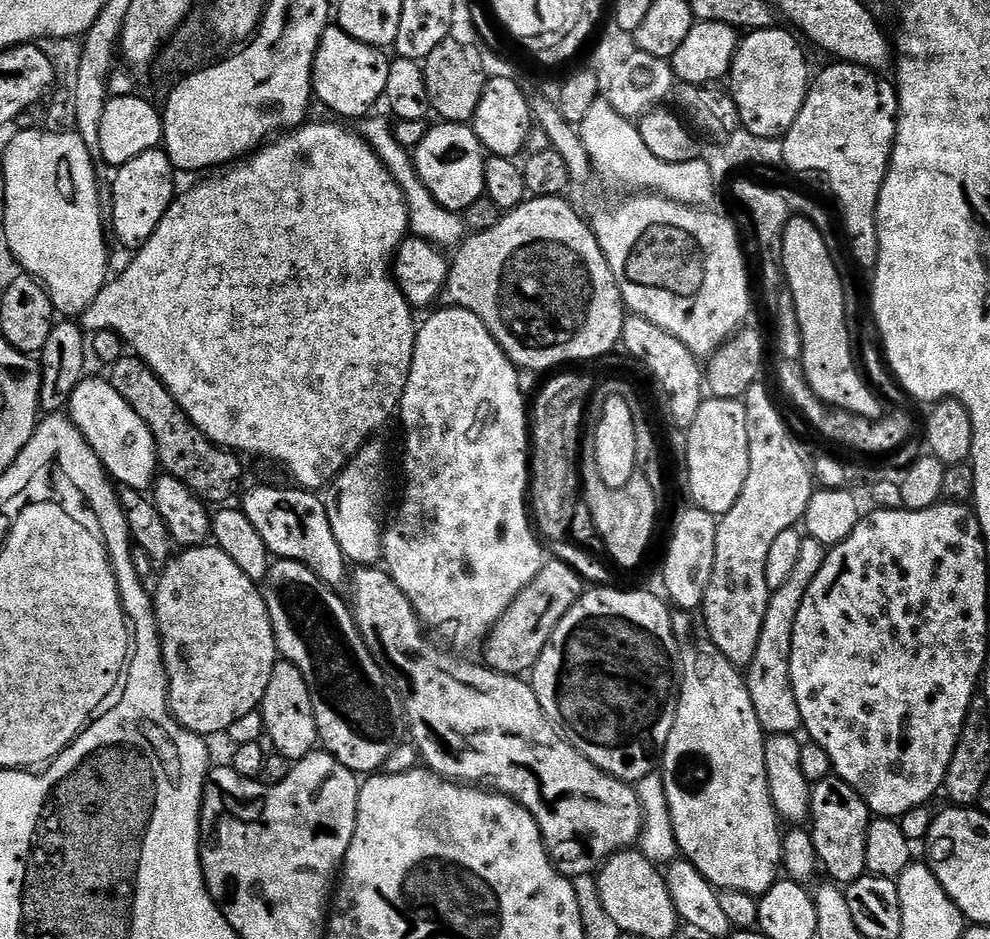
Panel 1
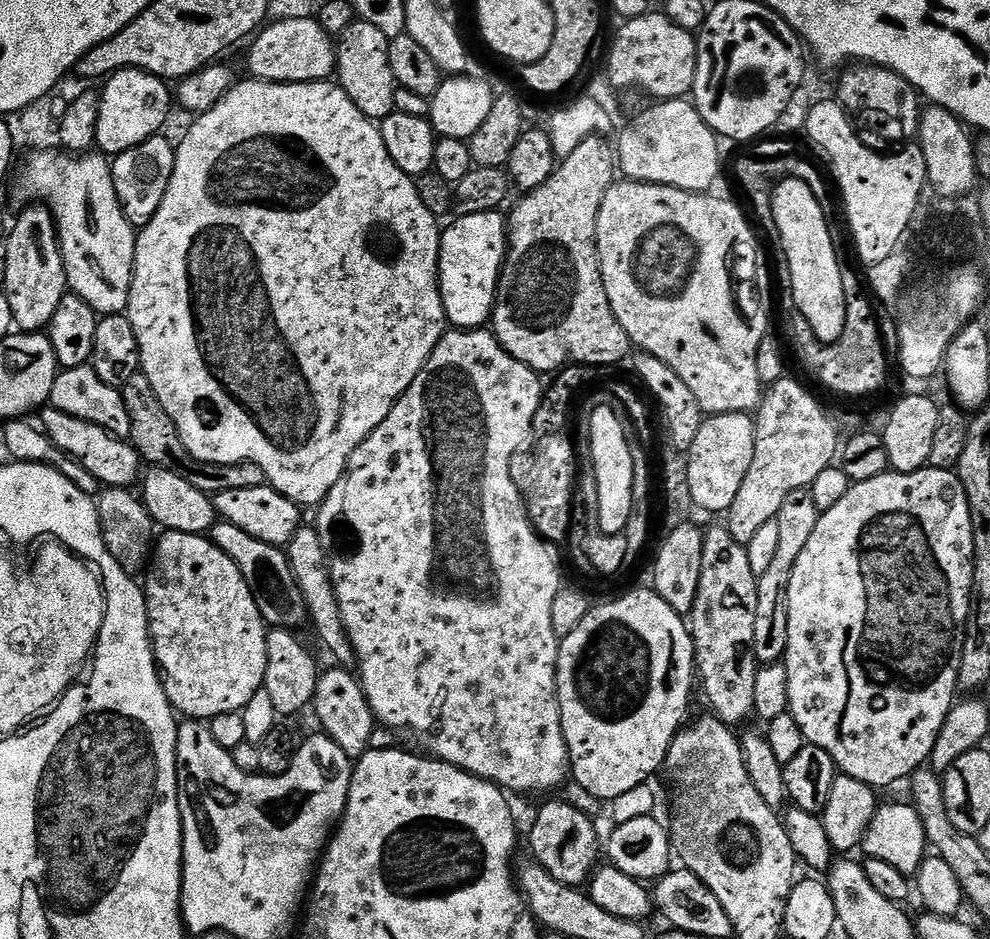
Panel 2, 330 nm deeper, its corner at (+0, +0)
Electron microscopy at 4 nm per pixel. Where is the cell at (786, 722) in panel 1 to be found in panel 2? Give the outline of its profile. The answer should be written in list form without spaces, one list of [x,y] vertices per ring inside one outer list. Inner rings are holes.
[[[811,491],[792,492],[786,502],[782,502],[782,510],[778,510],[779,541],[778,551],[766,574],[758,577],[758,614],[754,622],[754,650],[757,661],[761,665],[778,664],[784,659],[786,638],[788,637],[788,591],[790,590],[790,574],[794,574],[794,562],[802,555],[806,542],[810,542],[810,534],[814,534],[814,526],[818,526],[820,511],[814,506]]]

